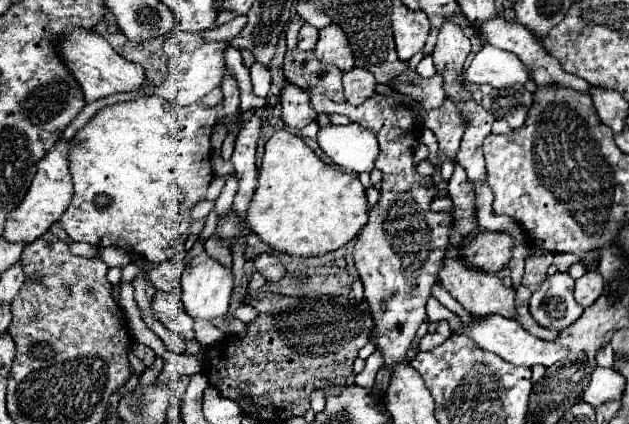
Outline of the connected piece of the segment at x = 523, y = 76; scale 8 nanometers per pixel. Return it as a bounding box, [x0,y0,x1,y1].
[464,44,530,88]

